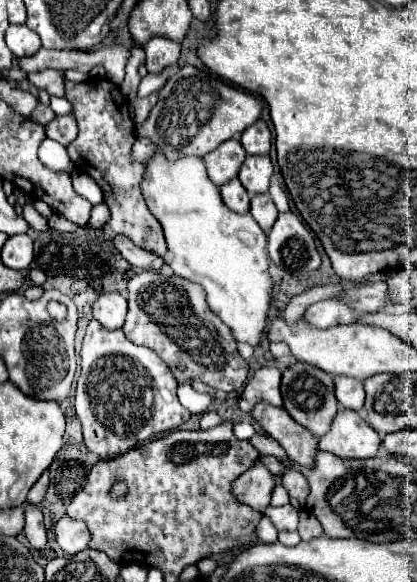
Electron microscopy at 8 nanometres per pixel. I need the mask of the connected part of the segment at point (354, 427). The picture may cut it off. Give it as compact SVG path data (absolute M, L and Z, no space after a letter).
M340 409L328 435L320 437L320 449L340 459L368 459L376 457L380 435L364 423L358 411Z

